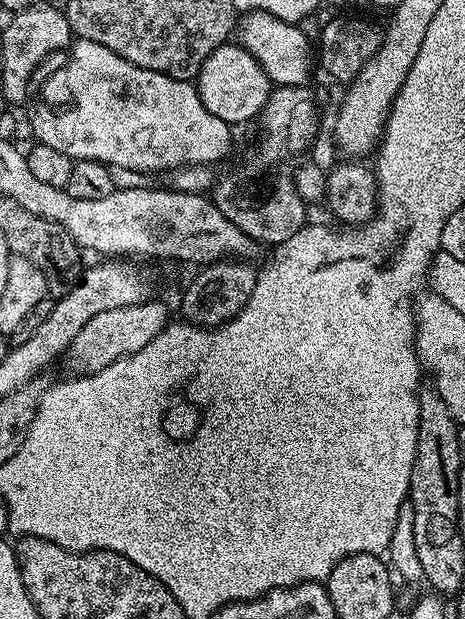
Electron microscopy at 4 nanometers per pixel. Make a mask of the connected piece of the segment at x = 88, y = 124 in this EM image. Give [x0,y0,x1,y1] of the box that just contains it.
[29,40,232,174]

